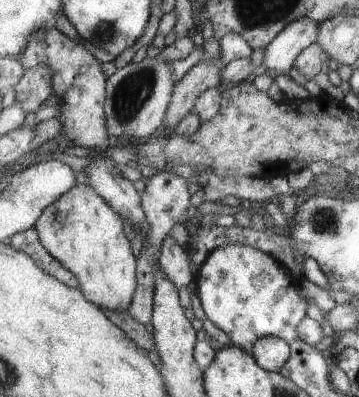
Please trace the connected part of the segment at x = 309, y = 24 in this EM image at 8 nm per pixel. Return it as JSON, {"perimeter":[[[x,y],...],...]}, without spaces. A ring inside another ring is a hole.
{"perimeter":[[[311,18],[292,23],[267,46],[263,70],[270,74],[290,76],[300,54],[318,40],[320,29],[321,24]]]}

